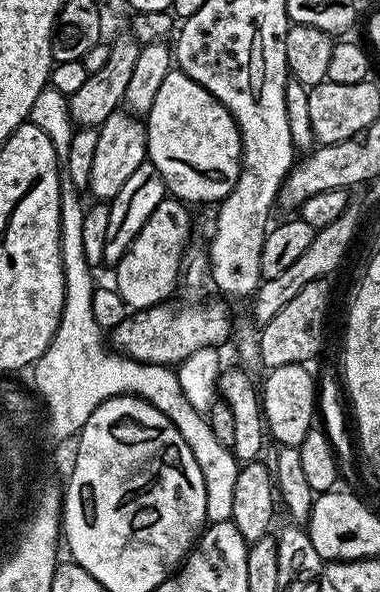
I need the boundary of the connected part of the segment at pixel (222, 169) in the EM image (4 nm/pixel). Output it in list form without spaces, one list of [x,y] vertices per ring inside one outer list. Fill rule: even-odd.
[[[174,69],[167,73],[167,77],[163,77],[155,105],[151,105],[147,116],[147,159],[165,178],[165,186],[172,198],[189,205],[217,205],[229,196],[231,189],[235,189],[235,181],[241,172],[241,132],[237,130],[233,114],[210,91],[191,81],[191,77],[187,77],[180,69]]]

